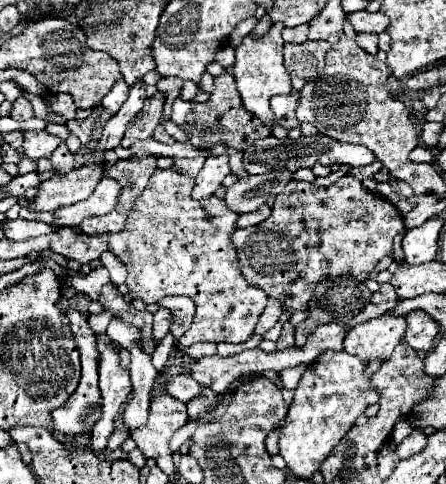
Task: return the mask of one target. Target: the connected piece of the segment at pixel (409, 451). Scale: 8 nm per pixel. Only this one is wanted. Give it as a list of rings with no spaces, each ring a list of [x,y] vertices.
[[[414,428],[414,432],[408,438],[404,438],[400,444],[396,444],[396,450],[398,450],[396,454],[400,460],[406,460],[406,458],[418,454],[420,450],[424,450],[424,446],[426,446],[426,434],[420,428]]]

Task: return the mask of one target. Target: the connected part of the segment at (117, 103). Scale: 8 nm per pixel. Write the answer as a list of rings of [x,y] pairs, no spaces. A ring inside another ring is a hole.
[[[120,78],[114,86],[112,86],[112,90],[104,96],[104,100],[102,100],[102,106],[104,106],[104,110],[108,112],[108,114],[116,114],[118,110],[120,110],[120,106],[122,106],[122,102],[126,102],[126,94],[128,94],[128,84],[124,82],[124,78]]]

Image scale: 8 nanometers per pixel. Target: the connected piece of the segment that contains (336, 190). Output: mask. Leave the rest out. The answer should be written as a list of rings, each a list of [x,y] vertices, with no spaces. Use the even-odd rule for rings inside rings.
[[[344,176],[330,186],[314,186],[310,182],[294,180],[282,194],[274,200],[272,214],[258,226],[236,230],[232,234],[232,244],[238,252],[240,268],[246,280],[252,286],[262,288],[270,298],[276,298],[284,304],[284,310],[306,310],[314,294],[314,286],[324,280],[334,280],[338,276],[354,276],[358,282],[364,282],[374,270],[380,258],[392,256],[392,240],[404,232],[404,218],[378,192],[362,188],[362,182],[354,176]]]

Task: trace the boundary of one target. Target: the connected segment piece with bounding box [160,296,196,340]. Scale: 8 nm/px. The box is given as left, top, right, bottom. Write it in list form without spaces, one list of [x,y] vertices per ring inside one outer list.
[[[170,296],[170,298],[162,298],[160,306],[172,310],[172,326],[170,332],[172,336],[178,340],[180,336],[184,336],[184,332],[190,328],[192,318],[194,318],[194,302],[186,296]]]

